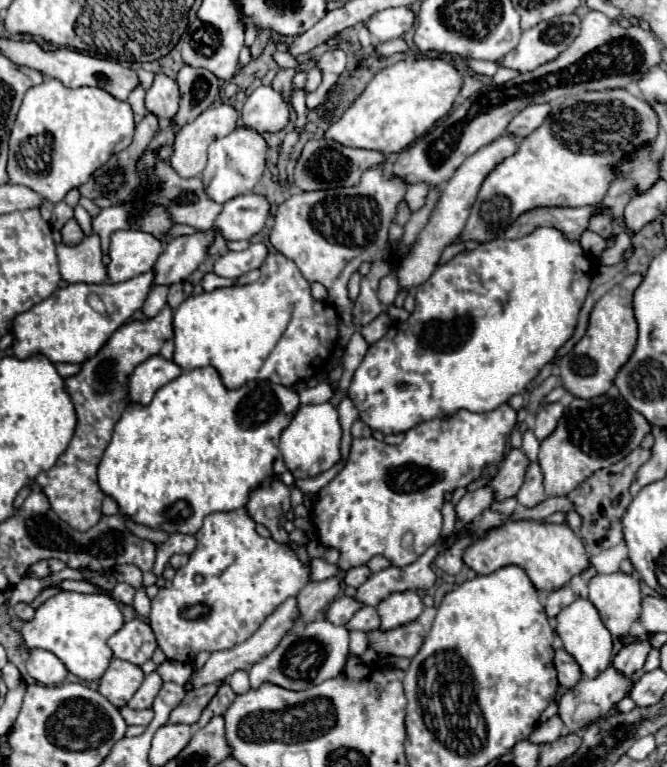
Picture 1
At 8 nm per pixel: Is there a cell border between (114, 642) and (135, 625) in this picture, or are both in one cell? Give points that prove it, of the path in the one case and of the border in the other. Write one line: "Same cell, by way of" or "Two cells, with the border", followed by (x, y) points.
Same cell, by way of (126, 636)

